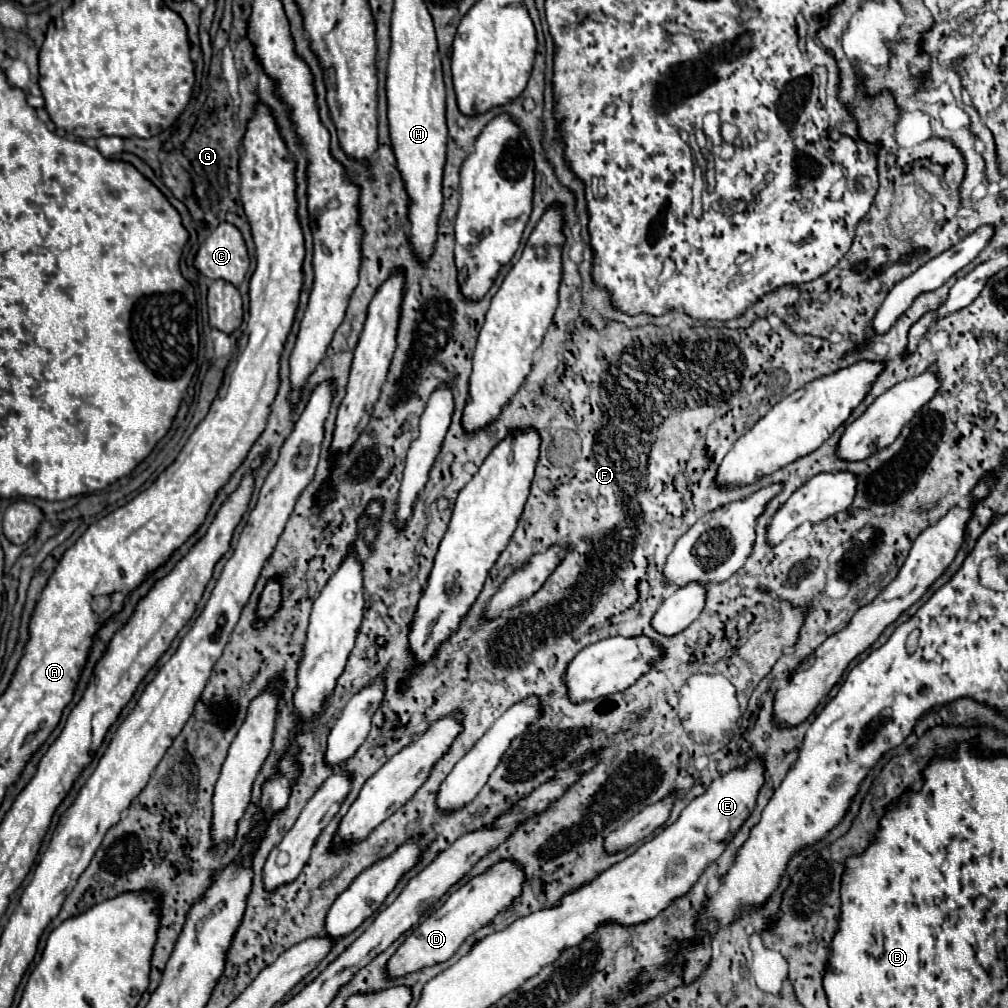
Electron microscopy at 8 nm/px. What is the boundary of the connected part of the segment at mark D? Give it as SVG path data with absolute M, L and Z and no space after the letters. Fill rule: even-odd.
M506 860L506 862L498 862L498 866L494 866L494 870L486 870L486 874L472 878L460 890L452 892L450 898L442 904L442 908L438 908L418 928L414 928L414 932L404 940L404 944L388 960L388 964L386 964L388 976L400 978L410 972L418 972L422 968L446 962L470 934L474 934L478 928L486 926L486 922L490 922L498 912L506 910L506 906L510 906L510 902L514 902L514 898L518 898L518 894L522 890L522 886L520 886L522 882L524 882L522 870L514 862Z

